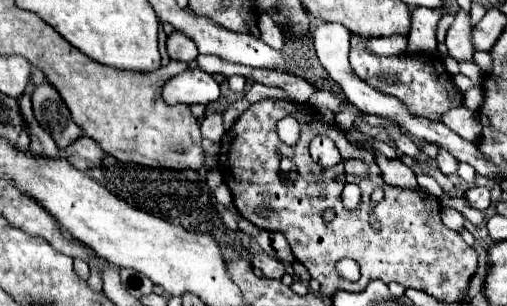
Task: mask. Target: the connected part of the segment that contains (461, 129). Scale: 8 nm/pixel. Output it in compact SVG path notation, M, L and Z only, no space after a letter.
M461 107L461 109L451 109L449 113L445 113L445 117L441 117L443 123L455 131L459 137L471 141L471 143L477 143L479 135L481 135L481 123L479 123L479 117L477 113Z

